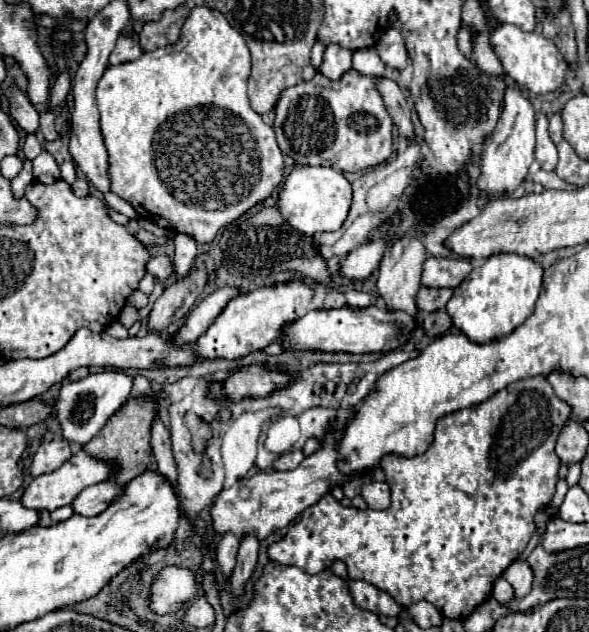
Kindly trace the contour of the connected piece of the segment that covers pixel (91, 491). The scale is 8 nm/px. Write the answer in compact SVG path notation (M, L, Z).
M102 481L102 483L96 483L96 485L84 489L70 505L72 505L74 513L94 517L94 515L100 515L114 501L114 495L118 495L118 491L122 491L120 485Z

